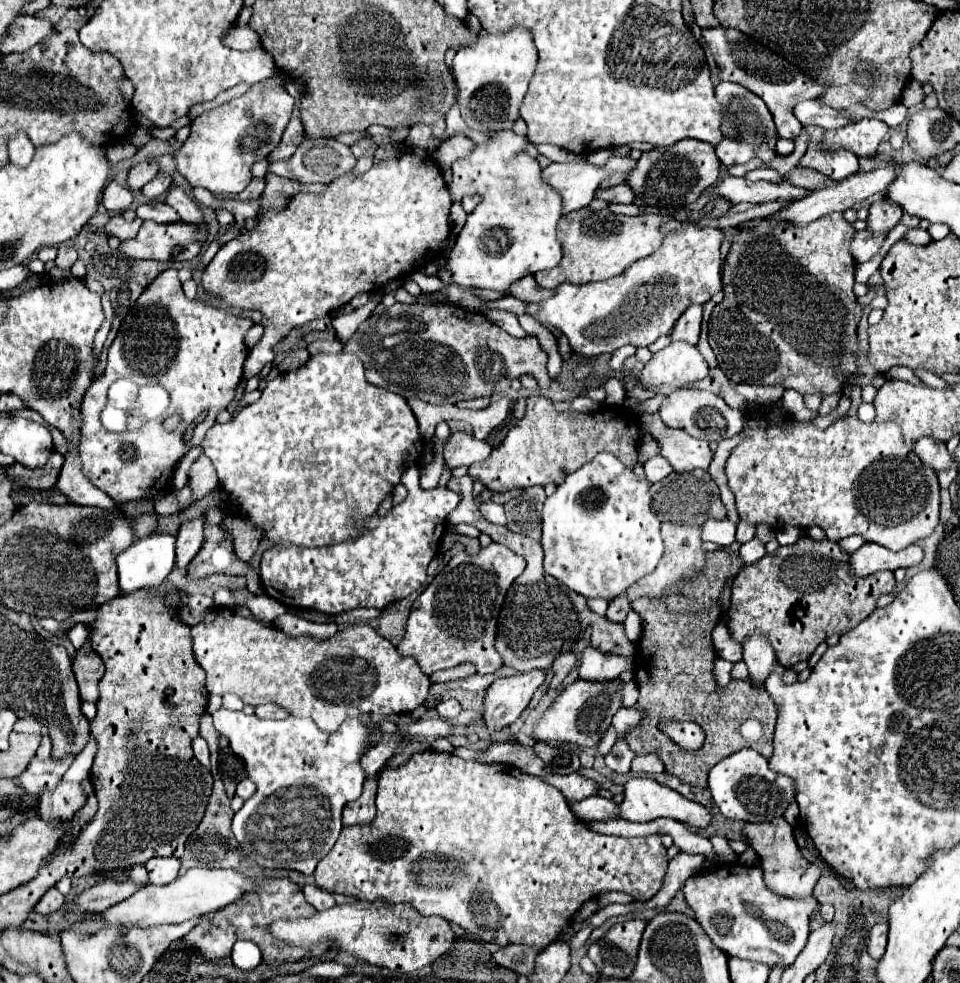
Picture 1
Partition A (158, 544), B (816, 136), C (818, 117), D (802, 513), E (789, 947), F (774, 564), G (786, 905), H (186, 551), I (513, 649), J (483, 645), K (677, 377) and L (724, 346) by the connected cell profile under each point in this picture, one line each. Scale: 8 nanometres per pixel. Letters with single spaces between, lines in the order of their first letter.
A
B
C
D
E G
F
H
I
J
K
L

